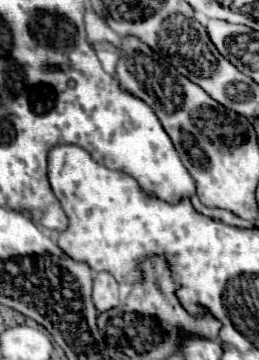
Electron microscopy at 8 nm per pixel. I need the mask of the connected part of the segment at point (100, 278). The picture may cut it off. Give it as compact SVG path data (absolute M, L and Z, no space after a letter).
M99 272L93 284L93 302L99 312L105 312L119 304L119 284L109 272Z

